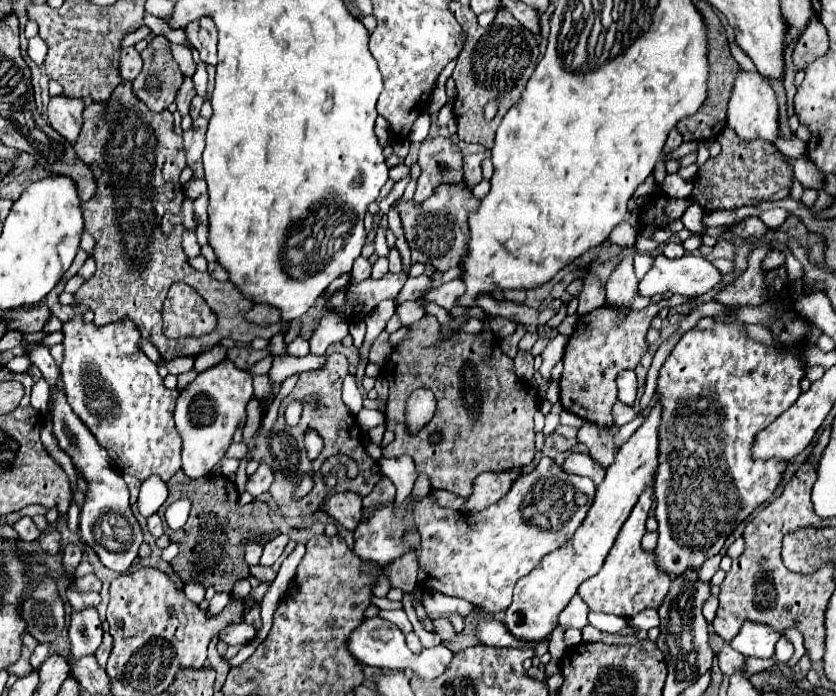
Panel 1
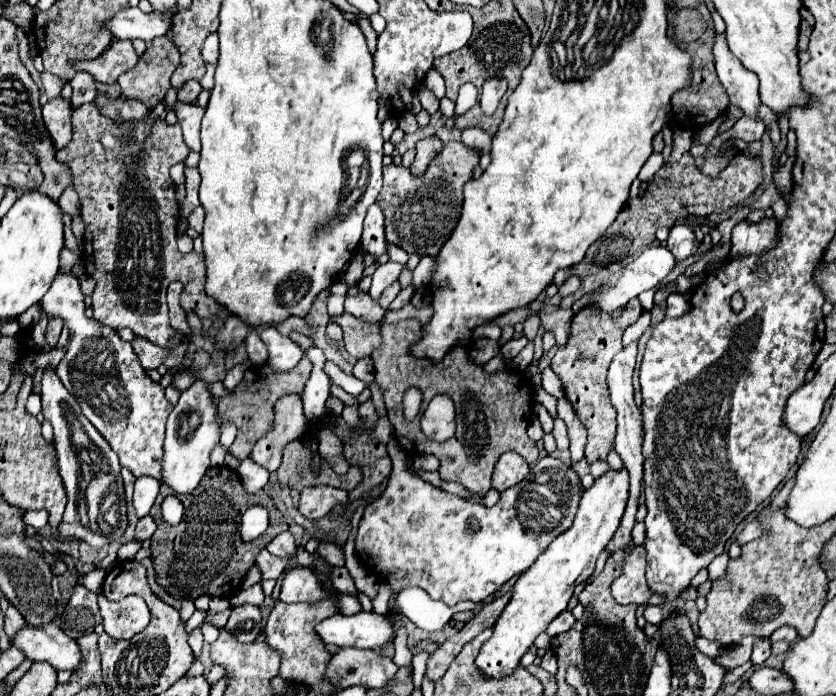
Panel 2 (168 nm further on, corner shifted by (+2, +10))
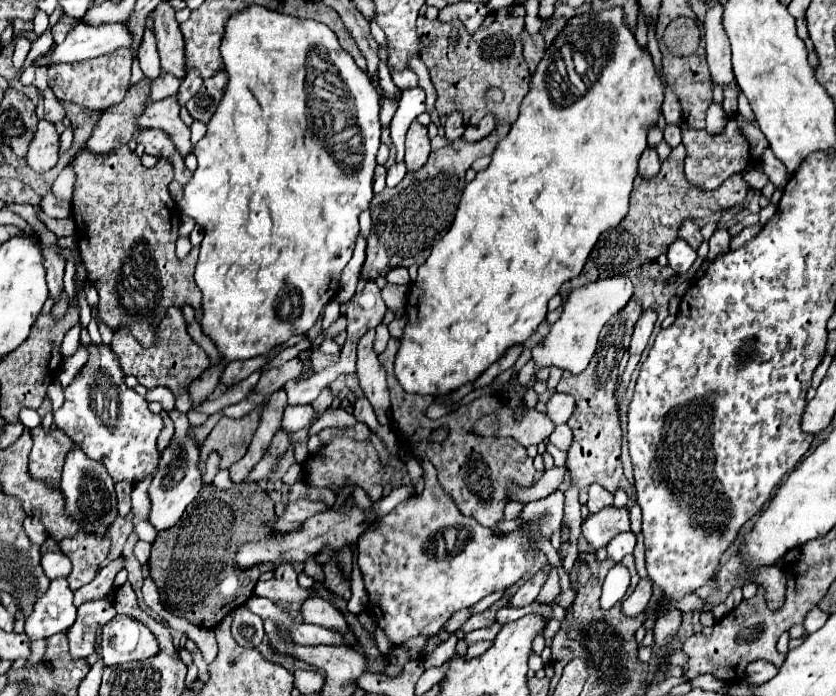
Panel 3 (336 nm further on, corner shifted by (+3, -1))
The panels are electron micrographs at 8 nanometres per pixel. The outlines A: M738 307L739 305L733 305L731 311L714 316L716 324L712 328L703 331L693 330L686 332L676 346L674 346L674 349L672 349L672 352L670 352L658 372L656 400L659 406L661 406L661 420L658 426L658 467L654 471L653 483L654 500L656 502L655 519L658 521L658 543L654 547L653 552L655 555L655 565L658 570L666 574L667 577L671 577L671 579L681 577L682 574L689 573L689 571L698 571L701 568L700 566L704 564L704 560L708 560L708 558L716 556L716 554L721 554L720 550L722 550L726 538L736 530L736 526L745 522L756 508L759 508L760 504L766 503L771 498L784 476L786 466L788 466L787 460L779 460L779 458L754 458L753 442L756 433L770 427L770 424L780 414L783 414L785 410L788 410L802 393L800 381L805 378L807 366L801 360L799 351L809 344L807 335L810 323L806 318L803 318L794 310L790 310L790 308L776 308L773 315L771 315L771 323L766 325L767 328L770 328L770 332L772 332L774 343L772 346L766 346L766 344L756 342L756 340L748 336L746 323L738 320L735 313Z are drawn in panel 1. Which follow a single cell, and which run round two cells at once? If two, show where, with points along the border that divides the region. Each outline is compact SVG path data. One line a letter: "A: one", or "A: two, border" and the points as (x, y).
A: one

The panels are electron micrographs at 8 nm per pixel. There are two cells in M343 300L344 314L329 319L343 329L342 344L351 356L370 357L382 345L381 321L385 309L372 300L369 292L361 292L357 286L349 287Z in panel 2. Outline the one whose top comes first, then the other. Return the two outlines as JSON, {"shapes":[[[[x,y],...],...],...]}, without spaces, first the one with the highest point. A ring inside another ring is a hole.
{"shapes":[[[[357,286],[349,287],[344,296],[344,309],[358,319],[381,323],[385,309],[372,300],[369,292],[361,292]]],[[[346,311],[340,317],[329,319],[341,326],[344,332],[342,344],[356,359],[370,357],[382,345],[381,323],[358,319]]]]}

